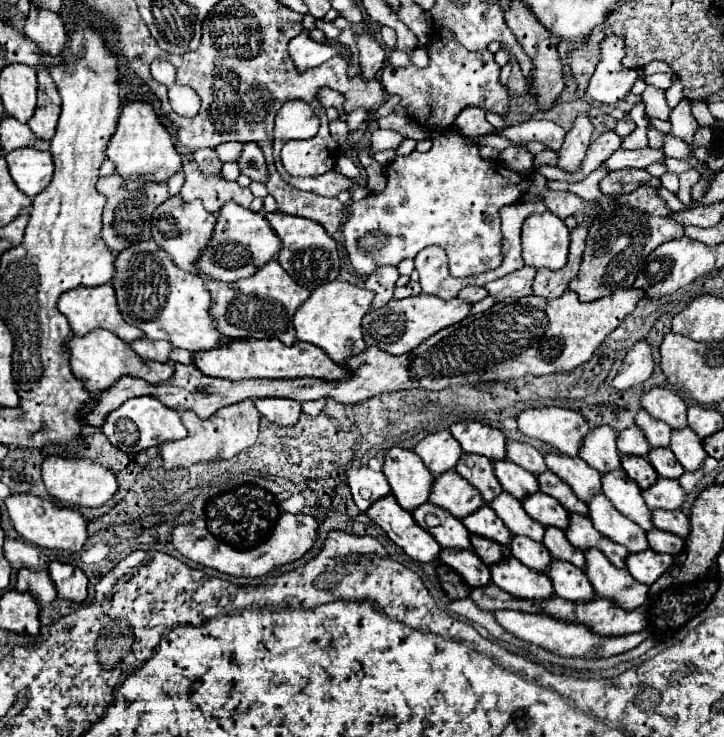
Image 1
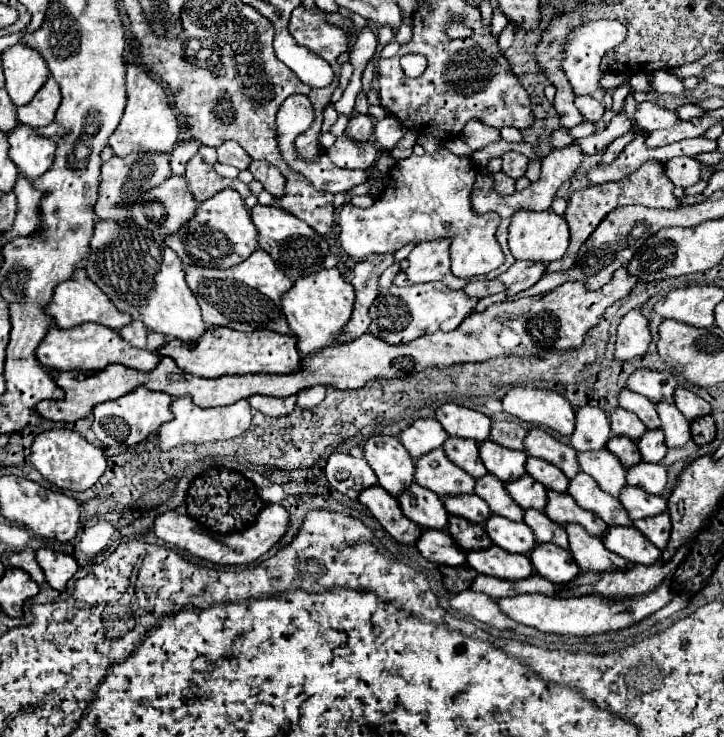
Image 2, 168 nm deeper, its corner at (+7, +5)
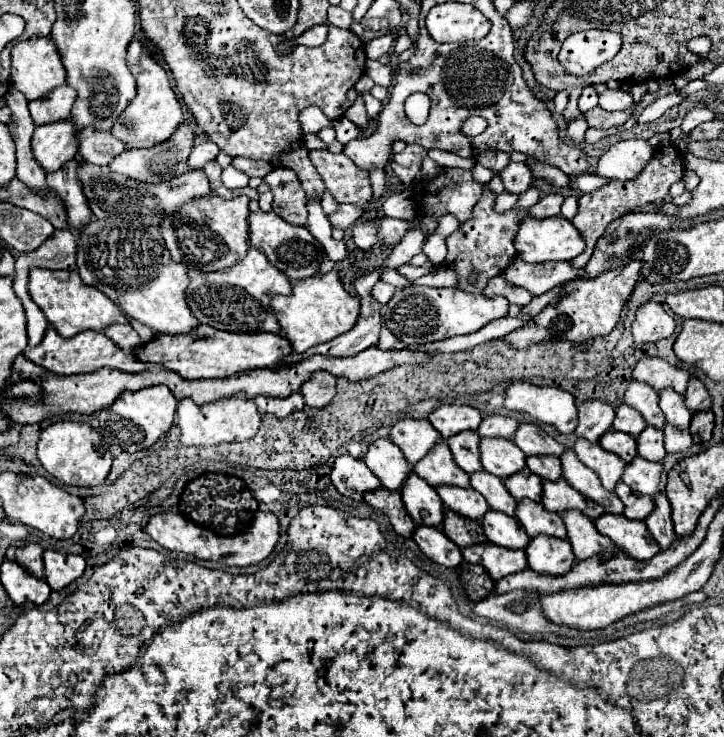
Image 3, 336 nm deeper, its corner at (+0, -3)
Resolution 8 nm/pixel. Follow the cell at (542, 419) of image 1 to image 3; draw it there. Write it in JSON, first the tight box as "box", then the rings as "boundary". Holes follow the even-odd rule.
{"box":[505,382,577,434],"boundary":[[[511,382],[505,390],[505,408],[529,414],[533,420],[553,424],[561,434],[571,434],[577,428],[577,408],[569,392],[553,386],[535,386],[531,382]]]}

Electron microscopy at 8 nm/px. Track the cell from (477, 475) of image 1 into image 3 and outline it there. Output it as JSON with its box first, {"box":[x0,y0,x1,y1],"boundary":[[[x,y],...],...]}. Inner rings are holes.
{"box":[447,432,483,474],"boundary":[[[461,432],[457,436],[447,438],[447,444],[453,452],[453,458],[459,468],[463,468],[467,474],[483,470],[479,462],[479,436],[477,432]]]}

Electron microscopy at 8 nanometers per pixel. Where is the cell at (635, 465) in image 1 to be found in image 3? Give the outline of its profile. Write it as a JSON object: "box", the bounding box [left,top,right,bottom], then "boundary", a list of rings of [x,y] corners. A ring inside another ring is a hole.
{"box":[601,430,637,462],"boundary":[[[609,430],[607,436],[601,436],[601,446],[613,454],[617,454],[619,458],[623,458],[625,462],[631,462],[637,456],[637,444],[635,438],[625,434],[625,432],[617,432],[617,430]]]}

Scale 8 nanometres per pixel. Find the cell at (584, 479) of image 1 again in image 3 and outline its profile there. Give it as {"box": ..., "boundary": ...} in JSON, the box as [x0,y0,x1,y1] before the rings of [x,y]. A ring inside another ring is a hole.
{"box":[513,422,565,456],"boundary":[[[519,422],[513,440],[527,456],[543,456],[543,454],[561,456],[565,450],[563,444],[559,444],[553,436],[545,434],[537,424],[531,422]]]}

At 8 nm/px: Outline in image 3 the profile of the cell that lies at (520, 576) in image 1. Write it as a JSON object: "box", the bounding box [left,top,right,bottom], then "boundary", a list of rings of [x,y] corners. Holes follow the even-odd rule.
{"box":[461,542,527,580],"boundary":[[[491,542],[487,544],[473,544],[461,548],[463,558],[471,564],[481,564],[493,576],[493,580],[501,580],[509,574],[521,572],[527,568],[527,556],[523,550],[501,548]]]}

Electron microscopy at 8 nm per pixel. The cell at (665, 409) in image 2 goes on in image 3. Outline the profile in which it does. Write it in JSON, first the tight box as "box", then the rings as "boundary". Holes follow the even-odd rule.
{"box":[659,388,691,430],"boundary":[[[663,388],[659,392],[659,396],[661,396],[659,406],[661,406],[663,414],[667,416],[667,422],[675,424],[681,430],[687,430],[689,422],[691,422],[691,412],[689,412],[689,408],[685,408],[685,398],[681,394],[673,392],[671,388]]]}

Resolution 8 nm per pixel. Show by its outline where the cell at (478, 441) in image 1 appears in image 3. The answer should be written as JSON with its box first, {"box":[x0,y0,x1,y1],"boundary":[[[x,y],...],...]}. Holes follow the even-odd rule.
{"box":[427,404,481,440],"boundary":[[[443,404],[435,412],[431,412],[427,416],[427,420],[447,440],[449,436],[459,434],[463,430],[477,430],[479,424],[481,424],[481,414],[473,406]]]}

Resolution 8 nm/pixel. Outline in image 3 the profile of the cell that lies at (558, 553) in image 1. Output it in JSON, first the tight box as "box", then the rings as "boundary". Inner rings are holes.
{"box":[515,500,567,538],"boundary":[[[519,500],[515,516],[519,518],[519,522],[523,524],[523,528],[529,536],[549,534],[555,538],[567,538],[561,516],[555,512],[545,512],[543,504],[539,504],[539,502]]]}

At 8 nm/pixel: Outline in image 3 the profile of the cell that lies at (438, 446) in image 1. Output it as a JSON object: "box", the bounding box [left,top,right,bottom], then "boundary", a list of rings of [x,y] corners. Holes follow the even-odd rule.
{"box":[389,418,441,464],"boundary":[[[405,418],[391,428],[389,440],[401,448],[409,464],[417,464],[441,440],[441,434],[425,418]]]}

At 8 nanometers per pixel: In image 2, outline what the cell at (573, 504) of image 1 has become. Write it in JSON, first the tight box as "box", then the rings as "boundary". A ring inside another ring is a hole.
{"box":[526,456,568,494],"boundary":[[[528,456],[526,460],[526,472],[530,476],[534,476],[534,480],[538,480],[540,484],[544,484],[548,490],[566,494],[568,492],[568,478],[550,462],[540,460],[540,458],[532,458]]]}

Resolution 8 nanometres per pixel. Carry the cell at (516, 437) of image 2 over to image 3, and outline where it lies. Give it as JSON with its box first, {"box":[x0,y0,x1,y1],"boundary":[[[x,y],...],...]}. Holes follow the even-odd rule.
{"box":[477,414,519,438],"boundary":[[[491,414],[491,416],[483,416],[481,420],[481,428],[477,430],[479,436],[487,436],[487,438],[513,438],[519,422],[515,418],[509,416],[499,416],[499,414]]]}

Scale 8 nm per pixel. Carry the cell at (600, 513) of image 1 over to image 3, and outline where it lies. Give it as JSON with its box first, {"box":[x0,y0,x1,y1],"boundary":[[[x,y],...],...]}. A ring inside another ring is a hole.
{"box":[561,448,623,514],"boundary":[[[567,448],[565,456],[561,456],[561,464],[563,464],[563,478],[575,490],[579,490],[583,496],[591,498],[593,502],[601,504],[605,508],[605,512],[611,512],[611,514],[623,512],[623,504],[615,496],[615,492],[605,490],[603,484],[599,482],[599,476],[591,468],[587,468],[571,448]]]}

